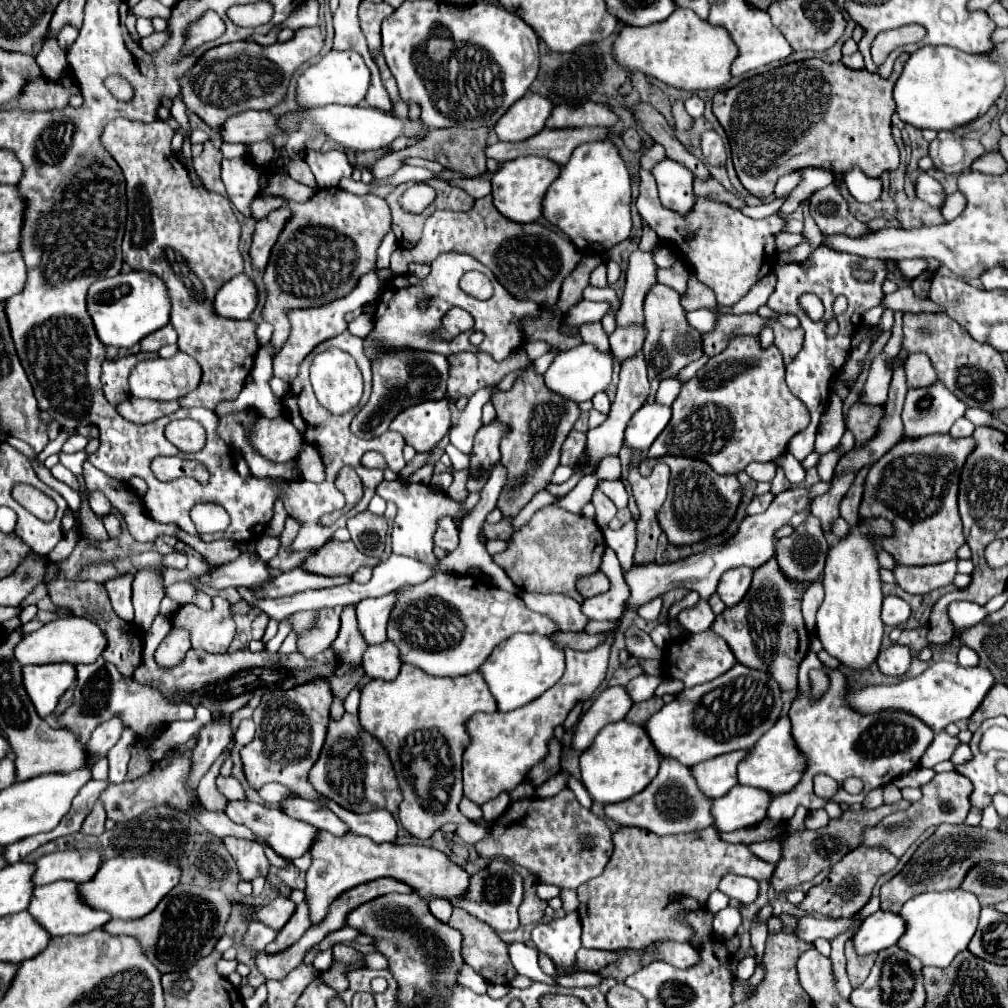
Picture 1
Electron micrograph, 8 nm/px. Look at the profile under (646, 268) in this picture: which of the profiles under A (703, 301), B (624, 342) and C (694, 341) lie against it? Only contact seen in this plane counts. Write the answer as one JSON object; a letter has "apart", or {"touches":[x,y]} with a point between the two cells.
{"A":"apart","B":{"touches":[631,324]},"C":{"touches":[644,302]}}

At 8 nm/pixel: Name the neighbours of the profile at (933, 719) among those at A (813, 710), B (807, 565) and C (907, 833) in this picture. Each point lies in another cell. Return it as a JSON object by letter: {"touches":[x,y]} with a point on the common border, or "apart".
{"A":{"touches":[886,709]},"B":"apart","C":"apart"}

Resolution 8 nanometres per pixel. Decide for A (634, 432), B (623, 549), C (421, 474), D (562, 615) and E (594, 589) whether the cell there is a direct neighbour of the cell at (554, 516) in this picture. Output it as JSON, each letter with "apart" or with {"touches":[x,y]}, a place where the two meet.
{"A":"apart","B":{"touches":[604,539]},"C":"apart","D":{"touches":[552,594]},"E":{"touches":[577,582]}}

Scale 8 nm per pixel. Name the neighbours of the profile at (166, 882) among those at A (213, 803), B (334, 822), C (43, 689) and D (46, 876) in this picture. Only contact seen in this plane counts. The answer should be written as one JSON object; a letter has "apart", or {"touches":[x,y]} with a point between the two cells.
{"A":"apart","B":"apart","C":"apart","D":{"touches":[94,875]}}

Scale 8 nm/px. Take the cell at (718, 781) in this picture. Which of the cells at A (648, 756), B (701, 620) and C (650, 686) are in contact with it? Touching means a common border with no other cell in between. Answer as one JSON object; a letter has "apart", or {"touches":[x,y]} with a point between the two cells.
{"A":"apart","B":"apart","C":"apart"}

